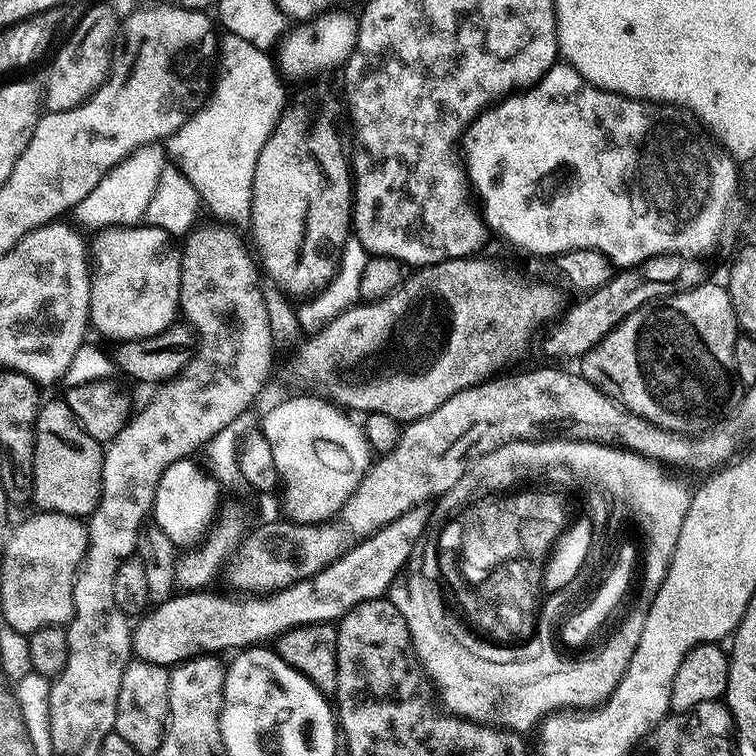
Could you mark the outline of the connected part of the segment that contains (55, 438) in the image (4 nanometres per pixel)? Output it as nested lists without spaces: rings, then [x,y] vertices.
[[[45,399],[40,405],[40,413],[36,419],[34,429],[36,441],[32,455],[32,475],[30,483],[33,484],[32,496],[36,499],[36,508],[41,512],[57,512],[77,518],[91,516],[93,510],[100,504],[102,494],[102,466],[104,465],[104,448],[101,441],[95,440],[76,420],[70,410],[67,399]]]

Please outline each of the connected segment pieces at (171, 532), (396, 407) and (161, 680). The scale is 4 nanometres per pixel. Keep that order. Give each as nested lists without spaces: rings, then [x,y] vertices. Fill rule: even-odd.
[[[192,458],[179,460],[167,468],[158,482],[156,503],[151,510],[155,527],[164,531],[178,546],[195,545],[209,531],[221,503],[219,502],[221,485],[217,483],[215,477],[206,474],[205,469],[203,467],[200,469],[194,461]]]
[[[465,258],[462,260],[443,260],[437,264],[420,266],[416,272],[407,277],[404,283],[398,285],[392,293],[381,300],[371,302],[360,302],[355,306],[347,308],[342,314],[338,314],[329,324],[322,325],[311,333],[296,348],[292,356],[292,372],[300,379],[301,389],[309,393],[323,396],[326,400],[335,402],[343,409],[351,410],[353,413],[367,414],[377,412],[378,414],[390,414],[390,418],[401,422],[411,422],[438,410],[446,398],[458,394],[464,388],[473,388],[476,384],[487,381],[493,375],[492,372],[504,360],[504,355],[511,350],[512,344],[520,340],[540,320],[540,312],[544,312],[552,304],[552,296],[546,289],[534,284],[519,284],[508,276],[503,276],[498,269],[494,268],[488,261],[481,258]]]
[[[133,659],[122,676],[122,690],[118,696],[115,735],[126,738],[142,754],[155,754],[162,746],[164,732],[168,729],[170,706],[169,669],[154,662]]]

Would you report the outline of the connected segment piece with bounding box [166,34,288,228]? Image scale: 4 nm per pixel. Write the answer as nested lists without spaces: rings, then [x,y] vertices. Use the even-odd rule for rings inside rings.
[[[231,34],[225,35],[218,44],[223,56],[218,62],[218,75],[213,85],[212,95],[208,103],[189,117],[173,136],[166,141],[167,159],[186,178],[192,180],[194,190],[198,190],[203,207],[209,210],[225,225],[239,228],[247,227],[251,223],[253,206],[253,182],[254,169],[258,162],[258,155],[266,144],[274,126],[281,118],[281,114],[287,109],[288,98],[284,88],[281,71],[275,59],[267,51],[259,49],[244,38]]]

